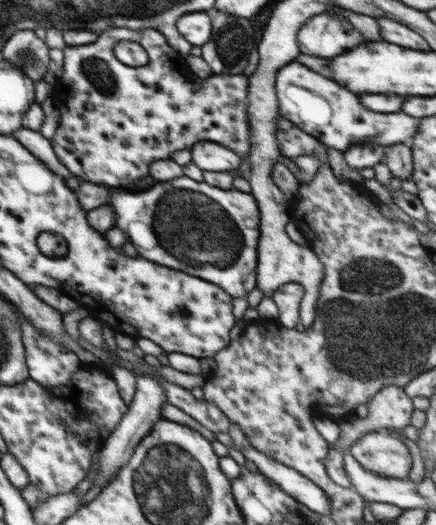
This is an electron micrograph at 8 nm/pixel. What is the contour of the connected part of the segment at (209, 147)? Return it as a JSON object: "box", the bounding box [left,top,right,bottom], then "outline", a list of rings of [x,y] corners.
{"box":[190,141,242,172],"outline":[[[201,141],[190,147],[192,163],[201,170],[227,172],[239,168],[242,158],[219,142]]]}

